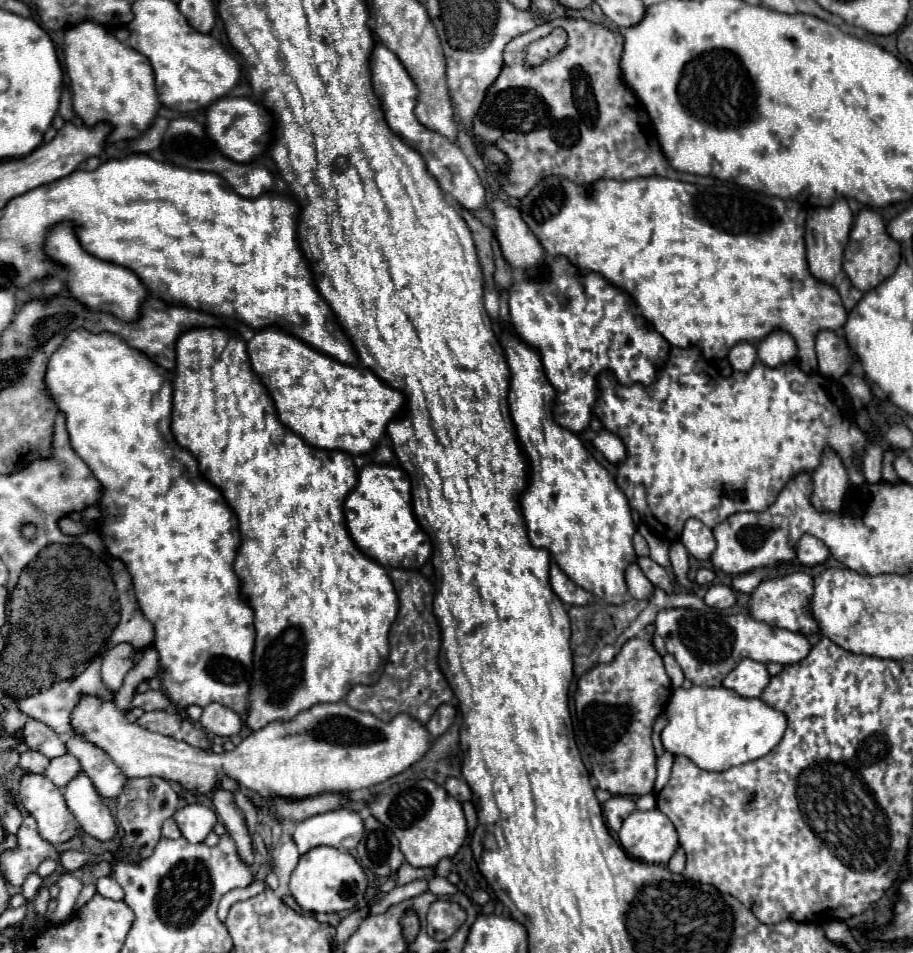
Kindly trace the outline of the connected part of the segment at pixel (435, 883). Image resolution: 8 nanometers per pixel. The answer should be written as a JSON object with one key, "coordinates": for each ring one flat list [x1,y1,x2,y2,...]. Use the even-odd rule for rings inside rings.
{"coordinates":[[434,876,430,880,430,888,428,890,432,894,436,894,436,896,448,896,448,894,456,894,458,892,458,888,452,882,448,882,448,878,442,878,442,876]]}

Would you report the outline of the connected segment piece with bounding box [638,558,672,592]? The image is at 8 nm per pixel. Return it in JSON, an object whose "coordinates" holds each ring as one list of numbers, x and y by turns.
{"coordinates":[[638,558,638,566,640,566,640,570,644,572,644,576,656,586,656,588,662,588,662,590,666,590,666,592,672,592,670,588,670,576,668,576,668,570,666,568,662,568,660,564,656,564,654,560,650,560,650,558]]}

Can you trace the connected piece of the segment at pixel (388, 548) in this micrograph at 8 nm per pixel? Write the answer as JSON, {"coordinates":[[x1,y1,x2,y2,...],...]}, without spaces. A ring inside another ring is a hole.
{"coordinates":[[368,464,358,474,356,488,344,502,344,516,354,544,386,568,422,568,432,556,432,542,416,524,412,512,410,480,402,468],[410,560,410,566,408,562]]}

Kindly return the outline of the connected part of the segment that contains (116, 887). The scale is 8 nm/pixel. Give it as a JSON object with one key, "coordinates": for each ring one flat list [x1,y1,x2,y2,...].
{"coordinates":[[112,876,100,878,96,882,96,886,98,886,98,894,104,896,104,898,110,898,110,900,122,900,124,898,124,892,122,892,120,884,116,884,116,880]]}

